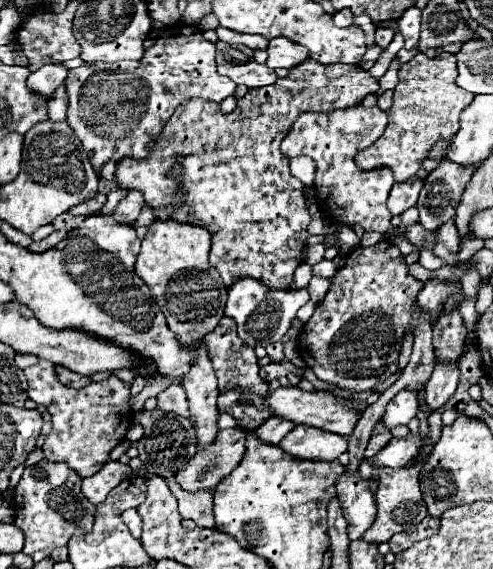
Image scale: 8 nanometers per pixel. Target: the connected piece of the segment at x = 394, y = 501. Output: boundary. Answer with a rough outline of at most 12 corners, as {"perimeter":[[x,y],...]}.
{"perimeter":[[443,408],[429,414],[431,444],[411,468],[385,468],[375,492],[377,518],[363,534],[389,542],[429,514],[421,470],[441,434]]}

